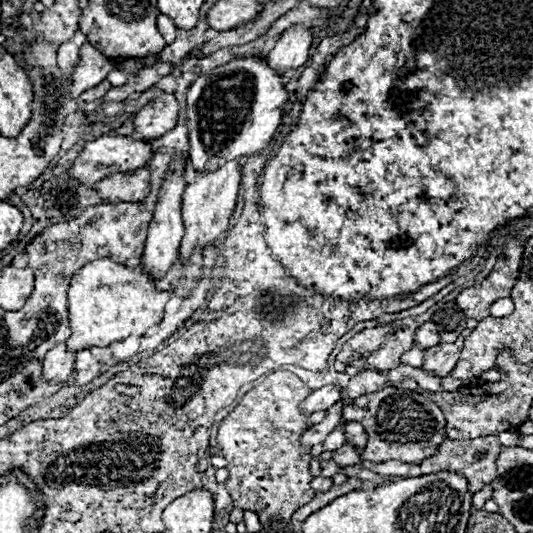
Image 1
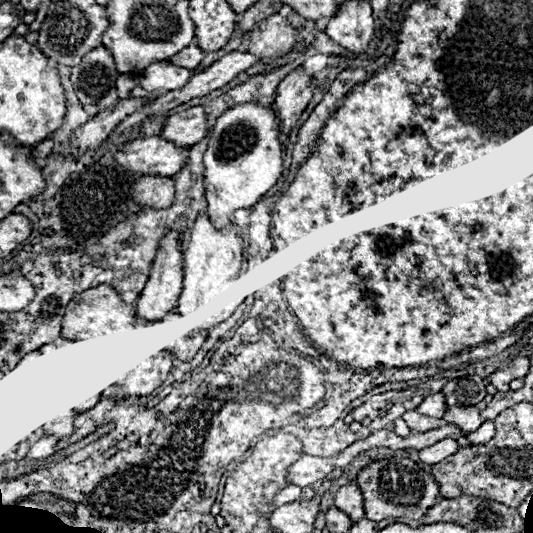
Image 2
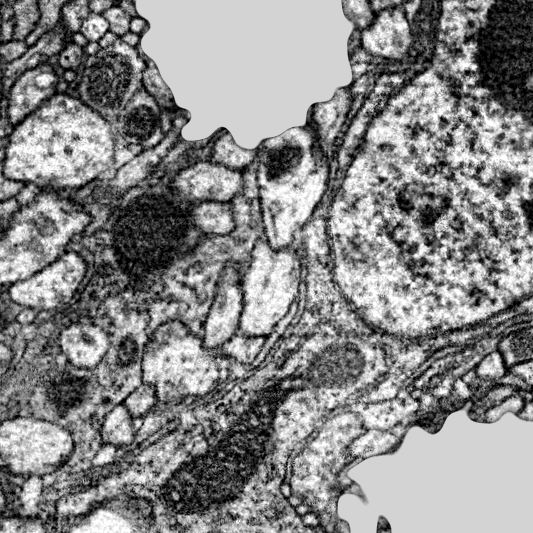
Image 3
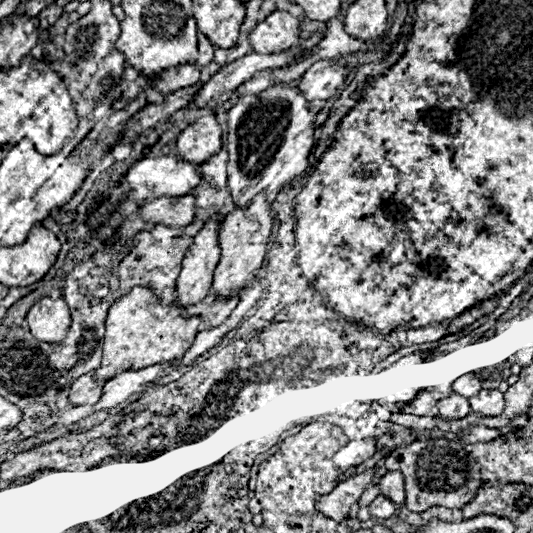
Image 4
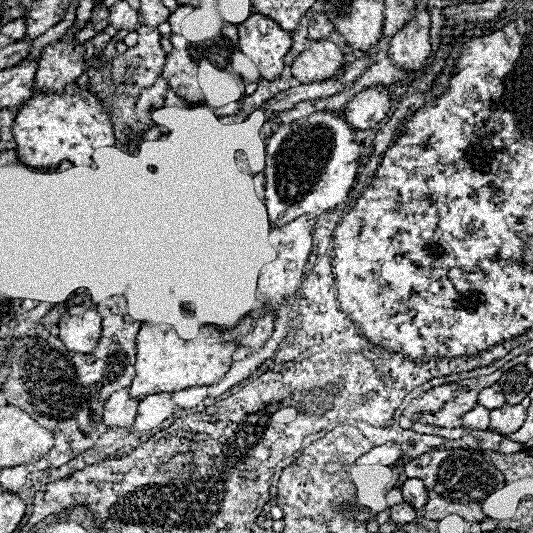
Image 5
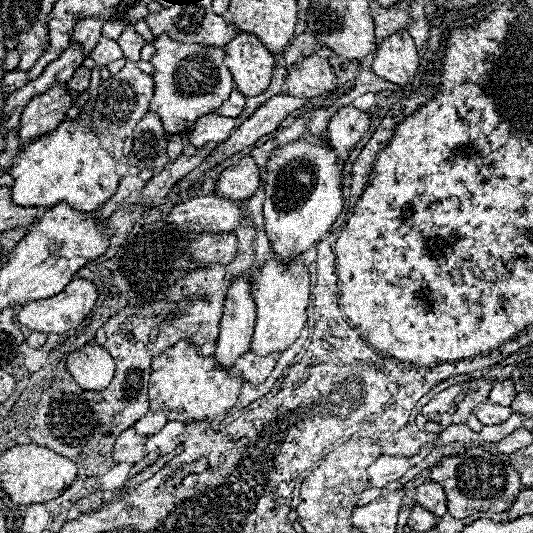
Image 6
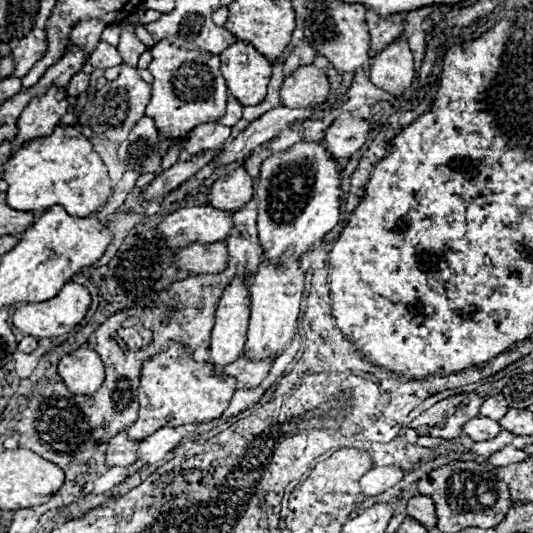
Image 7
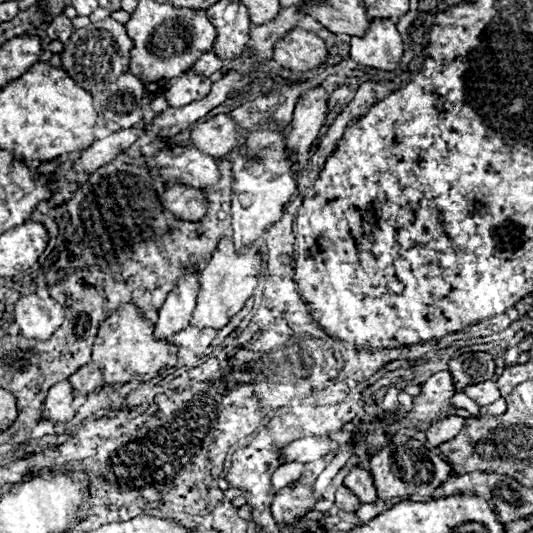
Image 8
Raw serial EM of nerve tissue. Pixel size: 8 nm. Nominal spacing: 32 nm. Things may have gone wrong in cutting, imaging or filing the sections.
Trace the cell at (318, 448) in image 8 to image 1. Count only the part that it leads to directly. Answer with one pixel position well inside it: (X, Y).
(321, 400)

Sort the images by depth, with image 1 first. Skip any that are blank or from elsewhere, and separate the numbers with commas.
1, 5, 4, 7, 6, 2, 3, 8

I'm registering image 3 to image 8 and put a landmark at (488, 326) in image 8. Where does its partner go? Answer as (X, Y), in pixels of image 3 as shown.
(532, 303)

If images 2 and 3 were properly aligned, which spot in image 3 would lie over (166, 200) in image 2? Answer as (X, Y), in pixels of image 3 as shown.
(223, 226)

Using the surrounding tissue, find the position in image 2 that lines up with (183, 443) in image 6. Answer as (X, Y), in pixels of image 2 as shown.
(115, 418)

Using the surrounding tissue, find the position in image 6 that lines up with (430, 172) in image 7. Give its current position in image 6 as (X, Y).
(435, 158)

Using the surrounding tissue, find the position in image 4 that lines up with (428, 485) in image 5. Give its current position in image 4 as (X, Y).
(409, 476)

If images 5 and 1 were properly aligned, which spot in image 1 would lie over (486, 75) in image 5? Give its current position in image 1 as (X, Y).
(403, 15)

